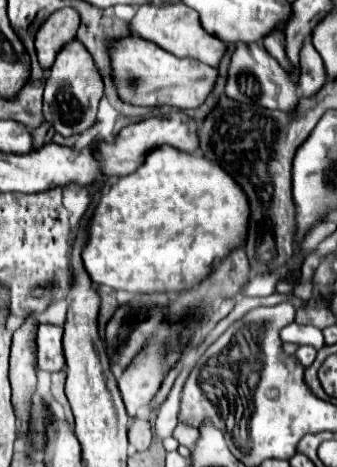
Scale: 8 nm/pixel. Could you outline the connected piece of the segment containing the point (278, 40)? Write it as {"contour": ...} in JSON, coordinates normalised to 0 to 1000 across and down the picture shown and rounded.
{"contour":[[[801,69],[783,86],[777,86],[783,103],[831,133],[837,146],[849,146],[861,158],[872,158],[872,141],[861,141],[855,124],[849,124],[849,103],[843,103],[843,73],[837,69]]]}

